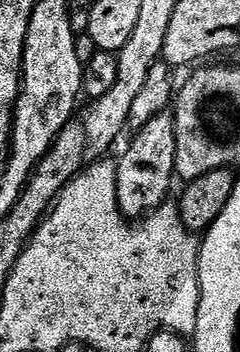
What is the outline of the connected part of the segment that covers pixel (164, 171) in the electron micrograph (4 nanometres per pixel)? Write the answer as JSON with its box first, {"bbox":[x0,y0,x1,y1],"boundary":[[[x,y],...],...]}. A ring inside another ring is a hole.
{"bbox":[115,111,176,218],"boundary":[[[170,111],[157,114],[157,118],[146,122],[145,126],[134,133],[131,137],[131,145],[123,152],[123,157],[118,157],[115,165],[117,174],[117,202],[123,215],[128,218],[142,218],[150,216],[156,208],[168,203],[171,192],[171,180],[176,179],[175,174],[175,118]]]}

